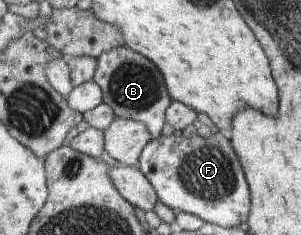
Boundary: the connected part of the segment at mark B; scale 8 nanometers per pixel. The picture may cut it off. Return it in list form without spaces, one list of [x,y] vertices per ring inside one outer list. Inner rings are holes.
[[[128,46],[113,49],[99,57],[94,81],[101,87],[104,103],[112,107],[116,118],[139,121],[147,127],[152,139],[162,137],[166,112],[173,102],[163,73],[153,61]]]

